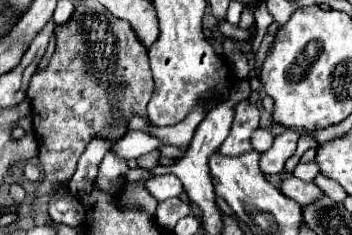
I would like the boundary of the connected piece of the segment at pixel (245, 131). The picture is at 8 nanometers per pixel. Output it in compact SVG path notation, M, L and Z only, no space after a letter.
M249 100L235 104L235 118L227 140L217 150L221 156L241 156L253 150L251 134L259 128L259 108Z

